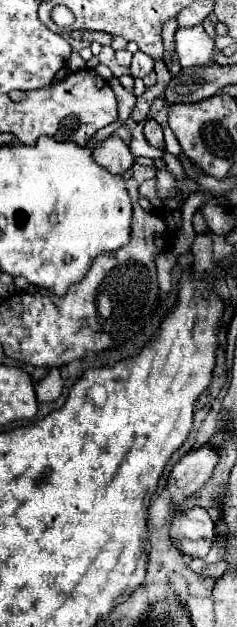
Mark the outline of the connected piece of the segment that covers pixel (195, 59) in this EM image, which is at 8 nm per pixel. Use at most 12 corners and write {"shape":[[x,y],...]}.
{"shape":[[205,28],[175,34],[181,66],[215,64],[215,40]]}

